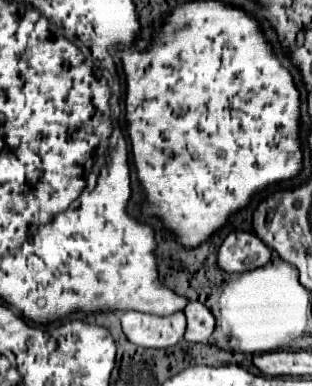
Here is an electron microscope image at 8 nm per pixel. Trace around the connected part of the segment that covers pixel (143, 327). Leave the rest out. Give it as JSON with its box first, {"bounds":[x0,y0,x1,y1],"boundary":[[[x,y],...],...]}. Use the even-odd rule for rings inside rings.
{"bounds":[121,312,185,348],"boundary":[[[125,312],[121,318],[125,336],[143,348],[169,348],[175,346],[185,334],[185,314],[153,316],[143,312]]]}

